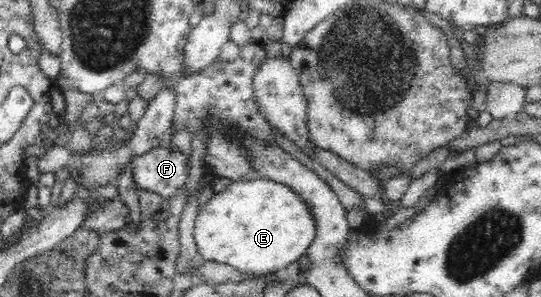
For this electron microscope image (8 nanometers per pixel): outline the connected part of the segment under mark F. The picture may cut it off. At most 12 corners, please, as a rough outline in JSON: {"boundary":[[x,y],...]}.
{"boundary":[[162,146],[132,159],[137,189],[171,199],[188,179],[188,158]]}

